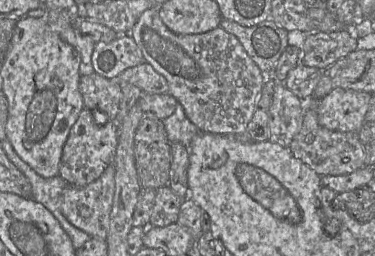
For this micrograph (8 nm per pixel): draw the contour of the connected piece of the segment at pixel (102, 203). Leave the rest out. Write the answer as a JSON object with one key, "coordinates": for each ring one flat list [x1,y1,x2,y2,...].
{"coordinates":[[111,163,91,183,83,187,68,185,62,191,62,214,90,237,106,240,115,189,114,175,115,167]]}

